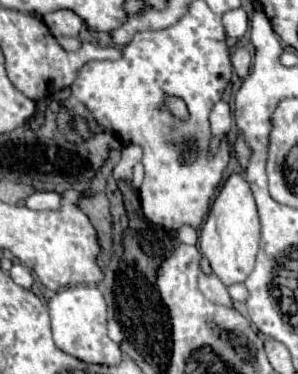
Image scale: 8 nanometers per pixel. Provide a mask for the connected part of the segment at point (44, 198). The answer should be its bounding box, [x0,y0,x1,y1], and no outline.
[25,192,61,210]

